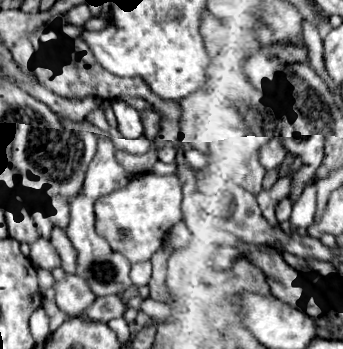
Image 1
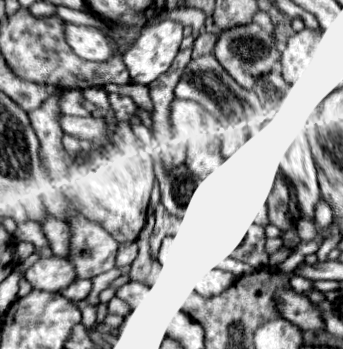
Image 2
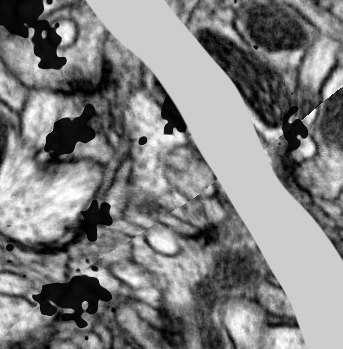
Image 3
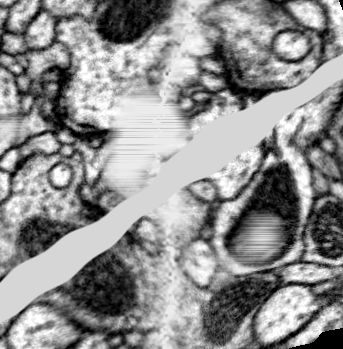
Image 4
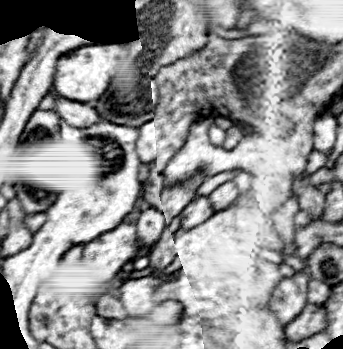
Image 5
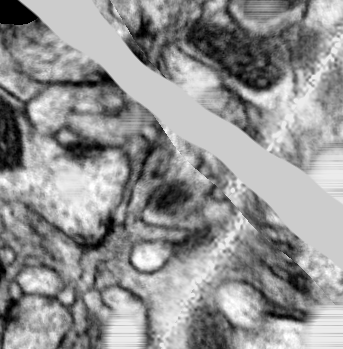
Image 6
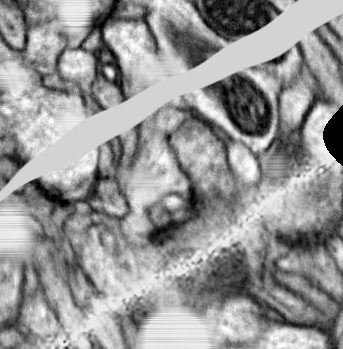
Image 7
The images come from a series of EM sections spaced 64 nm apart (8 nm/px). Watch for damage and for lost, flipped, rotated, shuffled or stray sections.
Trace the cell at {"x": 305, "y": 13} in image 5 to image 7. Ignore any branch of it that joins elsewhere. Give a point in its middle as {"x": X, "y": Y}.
{"x": 235, "y": 321}

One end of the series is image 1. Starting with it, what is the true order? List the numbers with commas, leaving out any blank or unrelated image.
1, 2, 6, 3, 4, 7, 5

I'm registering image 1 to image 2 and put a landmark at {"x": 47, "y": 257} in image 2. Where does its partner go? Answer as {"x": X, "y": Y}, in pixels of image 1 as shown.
{"x": 72, "y": 282}

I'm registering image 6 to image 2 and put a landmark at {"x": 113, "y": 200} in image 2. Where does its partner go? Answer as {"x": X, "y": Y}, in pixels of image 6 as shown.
{"x": 71, "y": 206}

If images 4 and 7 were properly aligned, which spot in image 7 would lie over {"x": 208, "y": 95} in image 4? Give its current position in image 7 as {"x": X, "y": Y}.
{"x": 105, "y": 49}

